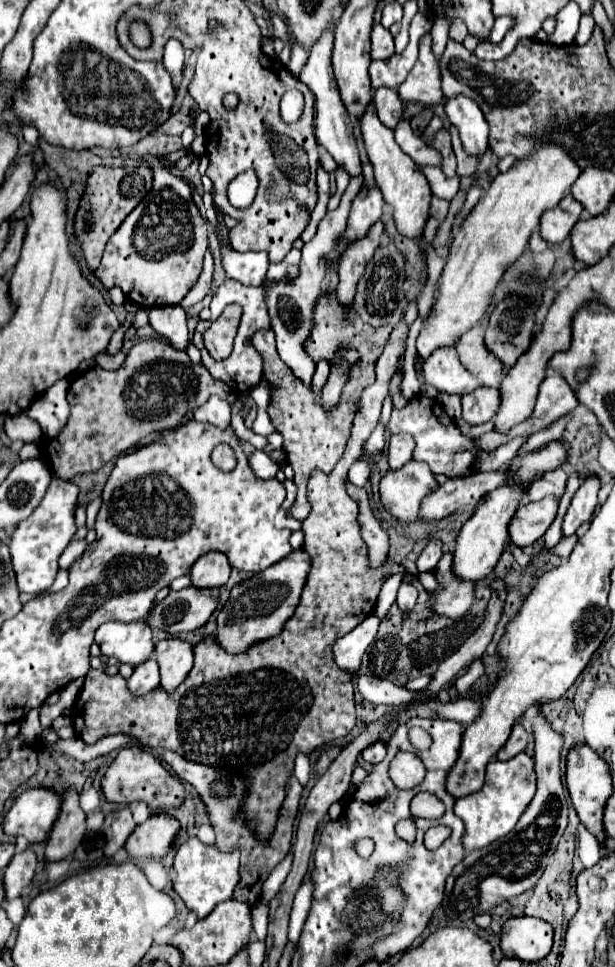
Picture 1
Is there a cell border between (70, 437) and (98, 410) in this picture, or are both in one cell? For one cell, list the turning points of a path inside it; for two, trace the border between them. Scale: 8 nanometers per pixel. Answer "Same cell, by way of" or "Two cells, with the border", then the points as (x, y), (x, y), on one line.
Same cell, by way of (70, 432)

